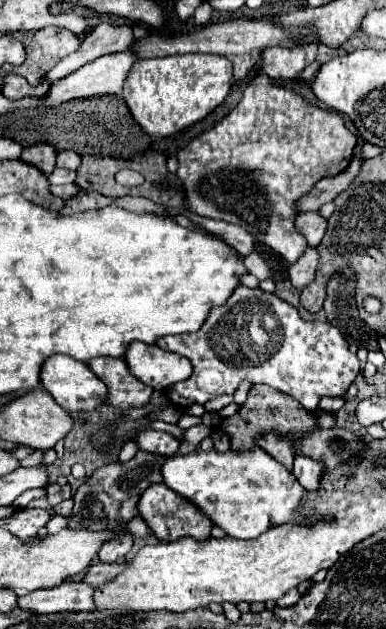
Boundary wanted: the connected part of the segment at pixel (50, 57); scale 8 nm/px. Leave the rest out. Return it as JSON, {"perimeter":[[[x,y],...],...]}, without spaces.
{"perimeter":[[[43,28],[21,38],[27,60],[17,68],[17,72],[31,84],[37,86],[47,72],[67,54],[79,48],[79,38],[63,28]]]}

